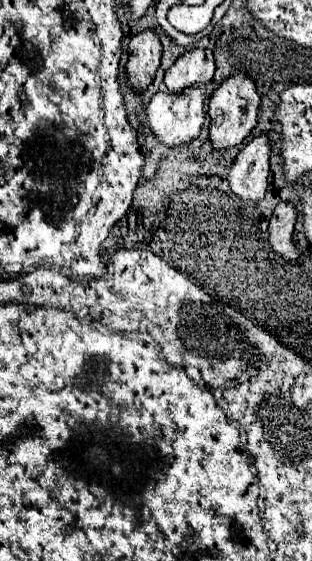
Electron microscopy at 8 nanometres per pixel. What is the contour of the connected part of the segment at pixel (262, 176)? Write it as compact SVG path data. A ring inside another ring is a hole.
M260 133L254 135L252 141L240 149L228 173L228 183L230 189L240 199L256 203L266 193L268 173L270 173L270 135Z

